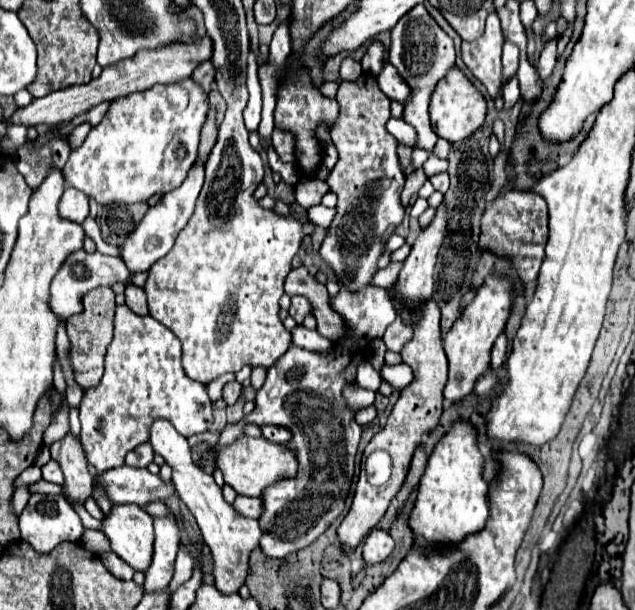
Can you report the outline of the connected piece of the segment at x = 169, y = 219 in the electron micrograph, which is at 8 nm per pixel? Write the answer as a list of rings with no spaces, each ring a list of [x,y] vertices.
[[[201,159],[195,161],[187,173],[187,179],[183,181],[183,185],[177,187],[175,191],[165,193],[155,207],[149,207],[149,211],[145,213],[141,223],[127,235],[123,245],[119,245],[119,257],[123,259],[123,263],[127,265],[131,275],[141,273],[141,271],[149,271],[155,261],[159,261],[161,257],[165,257],[171,251],[179,231],[187,225],[189,217],[193,215],[195,201],[199,197],[199,191],[203,187],[203,179],[205,179],[205,163],[207,161],[201,161]]]

